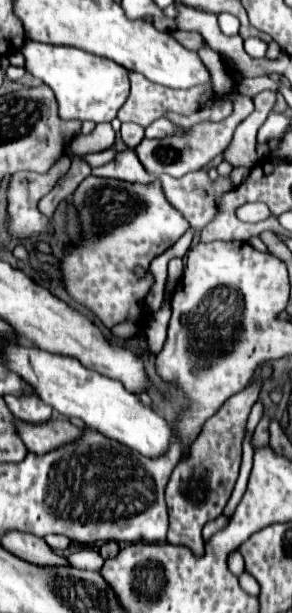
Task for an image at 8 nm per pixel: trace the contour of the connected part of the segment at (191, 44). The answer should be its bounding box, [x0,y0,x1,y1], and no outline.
[170,30,206,52]

